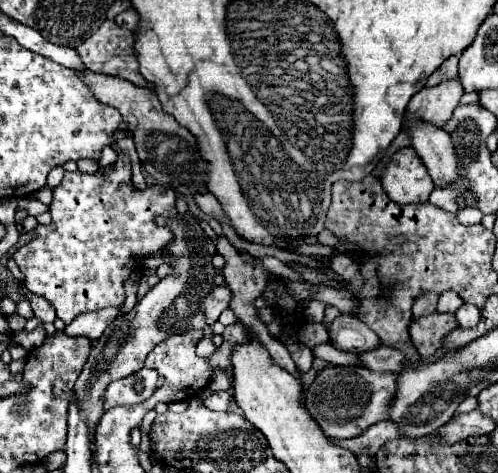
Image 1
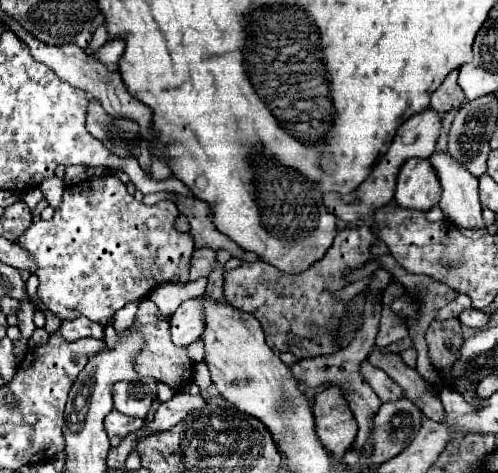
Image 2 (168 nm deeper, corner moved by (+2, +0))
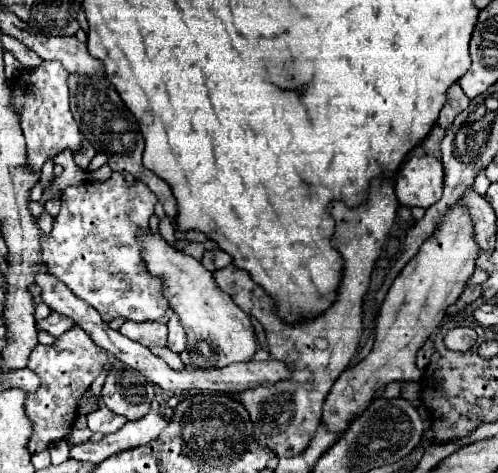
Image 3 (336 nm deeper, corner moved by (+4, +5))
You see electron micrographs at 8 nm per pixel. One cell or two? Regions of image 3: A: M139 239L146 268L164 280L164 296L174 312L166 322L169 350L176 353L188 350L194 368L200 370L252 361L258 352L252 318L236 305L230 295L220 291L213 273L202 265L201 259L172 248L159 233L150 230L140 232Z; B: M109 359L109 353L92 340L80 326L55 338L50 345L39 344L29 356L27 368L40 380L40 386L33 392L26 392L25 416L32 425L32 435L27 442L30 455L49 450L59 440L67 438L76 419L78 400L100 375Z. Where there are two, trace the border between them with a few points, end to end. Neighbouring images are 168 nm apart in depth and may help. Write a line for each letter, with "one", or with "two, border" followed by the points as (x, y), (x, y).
A: two, border (174, 313), (179, 317), (179, 322), (186, 334), (185, 349)
B: one

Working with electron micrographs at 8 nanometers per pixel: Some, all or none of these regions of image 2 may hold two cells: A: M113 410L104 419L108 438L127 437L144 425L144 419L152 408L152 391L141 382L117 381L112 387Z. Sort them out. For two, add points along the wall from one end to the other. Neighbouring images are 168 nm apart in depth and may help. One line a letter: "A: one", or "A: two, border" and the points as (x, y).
A: two, border (113, 410), (115, 409), (124, 415), (138, 417), (143, 420)

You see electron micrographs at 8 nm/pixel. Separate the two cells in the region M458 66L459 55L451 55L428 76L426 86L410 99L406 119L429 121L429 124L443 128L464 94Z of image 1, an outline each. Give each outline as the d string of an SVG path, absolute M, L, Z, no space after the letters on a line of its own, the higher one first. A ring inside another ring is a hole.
M459 55L447 57L442 65L434 73L428 76L426 86L436 86L441 82L451 80L458 76Z
M459 76L436 86L425 86L410 99L406 119L429 121L429 124L443 128L460 104L463 94L464 87Z

